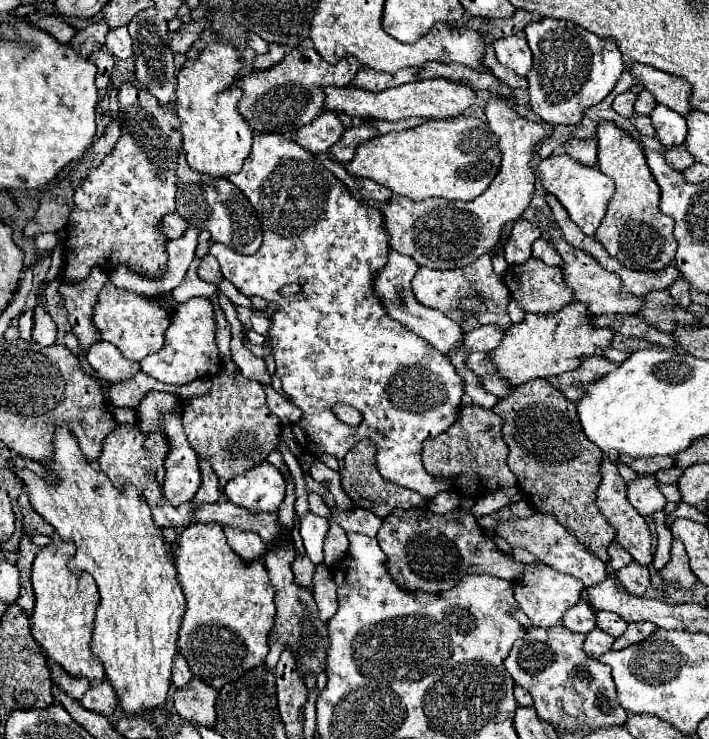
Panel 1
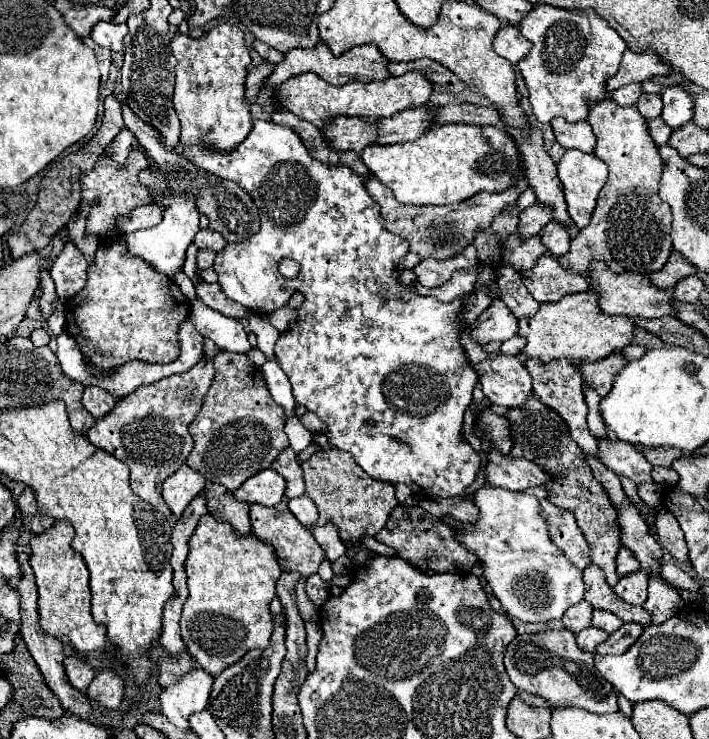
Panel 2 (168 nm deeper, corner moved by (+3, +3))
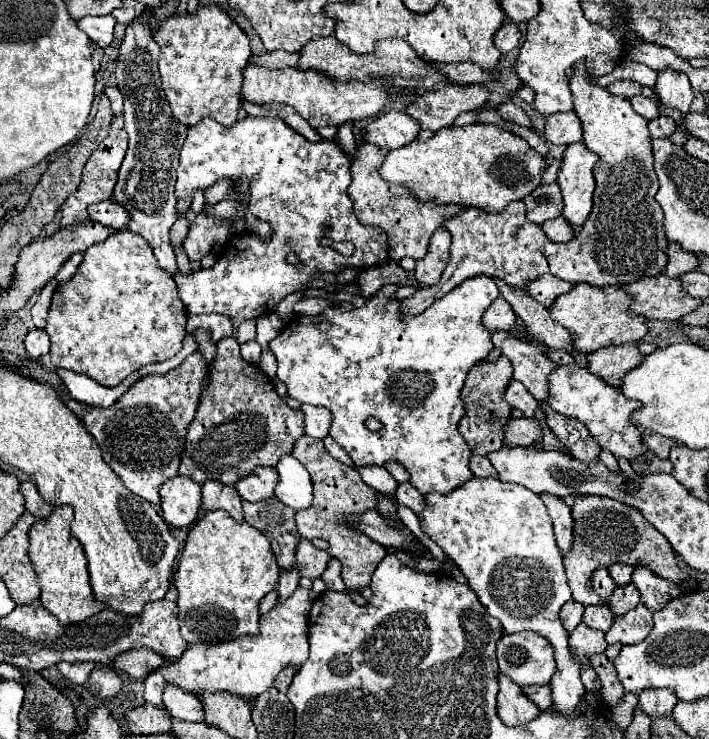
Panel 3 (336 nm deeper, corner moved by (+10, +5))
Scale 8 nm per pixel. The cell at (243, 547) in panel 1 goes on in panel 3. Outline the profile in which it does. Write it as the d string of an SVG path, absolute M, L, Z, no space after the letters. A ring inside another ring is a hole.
M218 481L202 483L202 509L204 511L224 509L224 511L230 513L230 517L236 523L244 521L242 499L240 499L238 491L232 485L222 485Z

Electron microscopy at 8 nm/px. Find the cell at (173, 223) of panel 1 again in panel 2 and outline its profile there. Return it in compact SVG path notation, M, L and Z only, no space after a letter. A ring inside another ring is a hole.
M159 205L137 207L137 209L133 209L129 215L117 217L115 225L117 225L117 229L123 231L123 233L133 233L133 231L139 231L139 229L149 229L149 227L161 223L163 211L165 211L165 209L159 207Z

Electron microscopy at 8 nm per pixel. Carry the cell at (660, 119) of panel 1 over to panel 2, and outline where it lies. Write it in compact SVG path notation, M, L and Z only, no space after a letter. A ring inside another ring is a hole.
M673 85L673 87L665 87L661 91L661 99L663 99L663 121L667 121L667 125L671 125L673 129L679 129L679 125L685 125L687 121L693 119L693 95L681 87L681 85Z

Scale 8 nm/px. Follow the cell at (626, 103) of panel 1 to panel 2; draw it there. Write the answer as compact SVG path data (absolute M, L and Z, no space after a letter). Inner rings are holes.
M641 83L623 85L623 87L619 87L619 89L615 89L615 91L611 93L611 97L613 97L613 101L615 101L617 105L635 105L641 95L643 95Z

